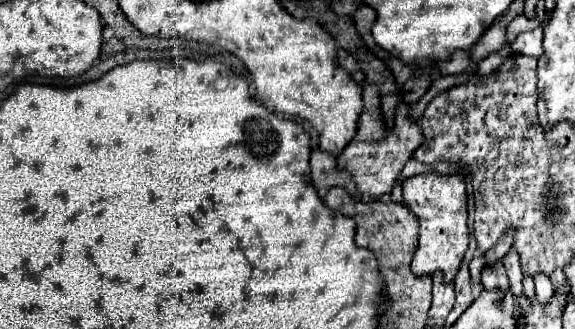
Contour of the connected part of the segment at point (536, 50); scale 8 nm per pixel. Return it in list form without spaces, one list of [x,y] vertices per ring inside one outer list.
[[[543,22],[531,32],[521,32],[511,48],[513,54],[527,54],[539,60],[543,56]]]

